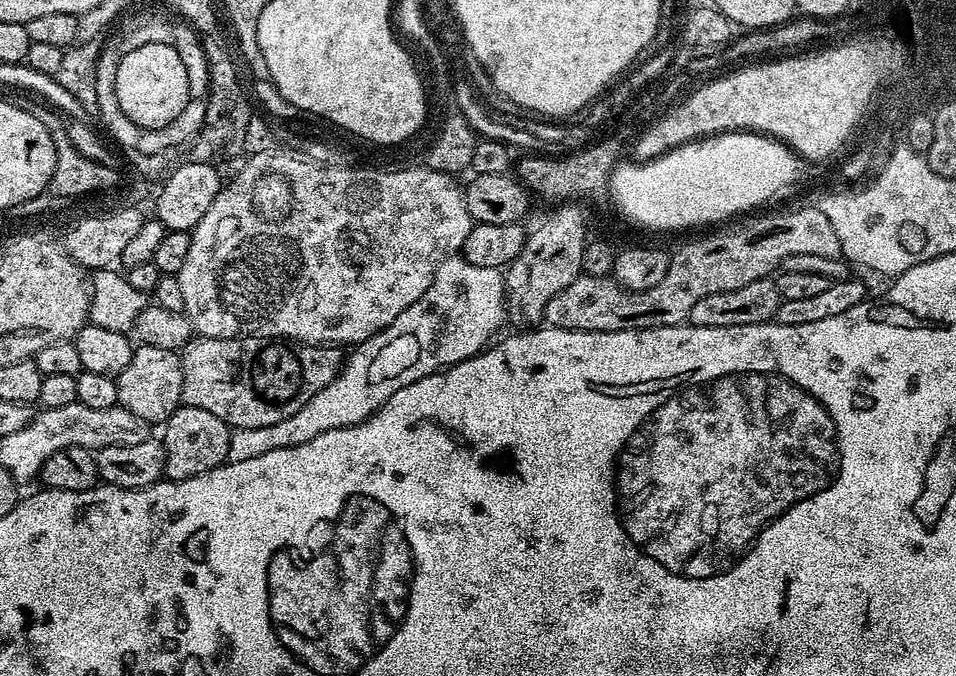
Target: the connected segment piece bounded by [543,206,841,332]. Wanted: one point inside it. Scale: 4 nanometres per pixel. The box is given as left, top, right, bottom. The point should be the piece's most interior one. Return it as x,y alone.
730,260

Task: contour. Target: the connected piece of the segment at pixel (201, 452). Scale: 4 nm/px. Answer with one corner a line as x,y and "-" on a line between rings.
184,404
176,408
174,414
170,414
170,418
164,421
162,431
164,476
169,480
185,480
198,474
206,474
228,460
233,429
215,414
210,414
207,410
198,410
198,406

